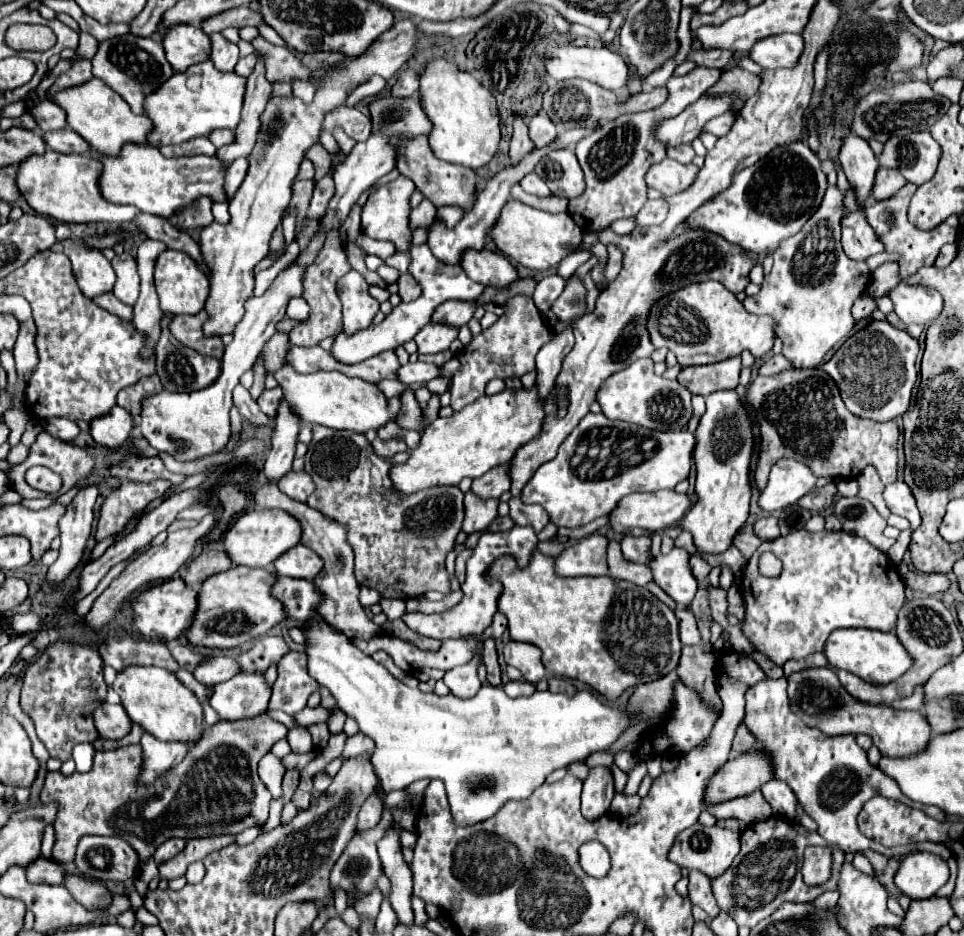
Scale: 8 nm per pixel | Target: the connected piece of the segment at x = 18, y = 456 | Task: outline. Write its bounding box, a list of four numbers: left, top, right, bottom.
[7,443,29,465]

